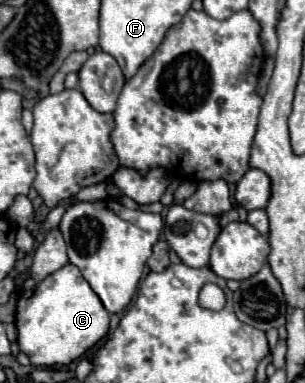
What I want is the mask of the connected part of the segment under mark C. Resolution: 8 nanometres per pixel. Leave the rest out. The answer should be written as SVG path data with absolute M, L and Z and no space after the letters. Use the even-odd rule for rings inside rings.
M67 264L61 270L53 272L45 278L33 292L21 292L17 302L17 344L21 352L25 352L33 366L65 366L83 356L89 348L93 348L107 332L109 332L109 314L91 286L85 282L77 266Z

